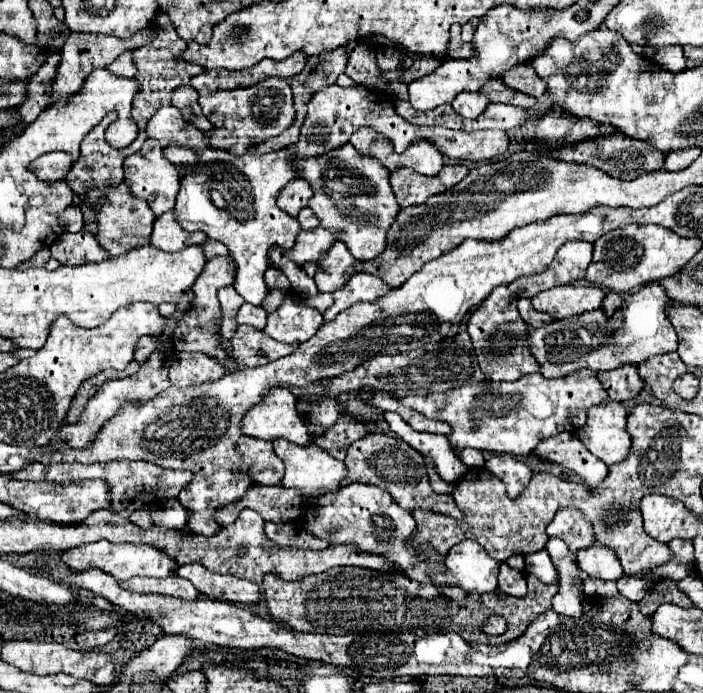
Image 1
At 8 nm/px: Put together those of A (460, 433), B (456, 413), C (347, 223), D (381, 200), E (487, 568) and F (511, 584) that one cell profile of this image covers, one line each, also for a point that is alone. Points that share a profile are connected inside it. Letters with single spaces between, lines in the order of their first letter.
A B
C D
E
F

